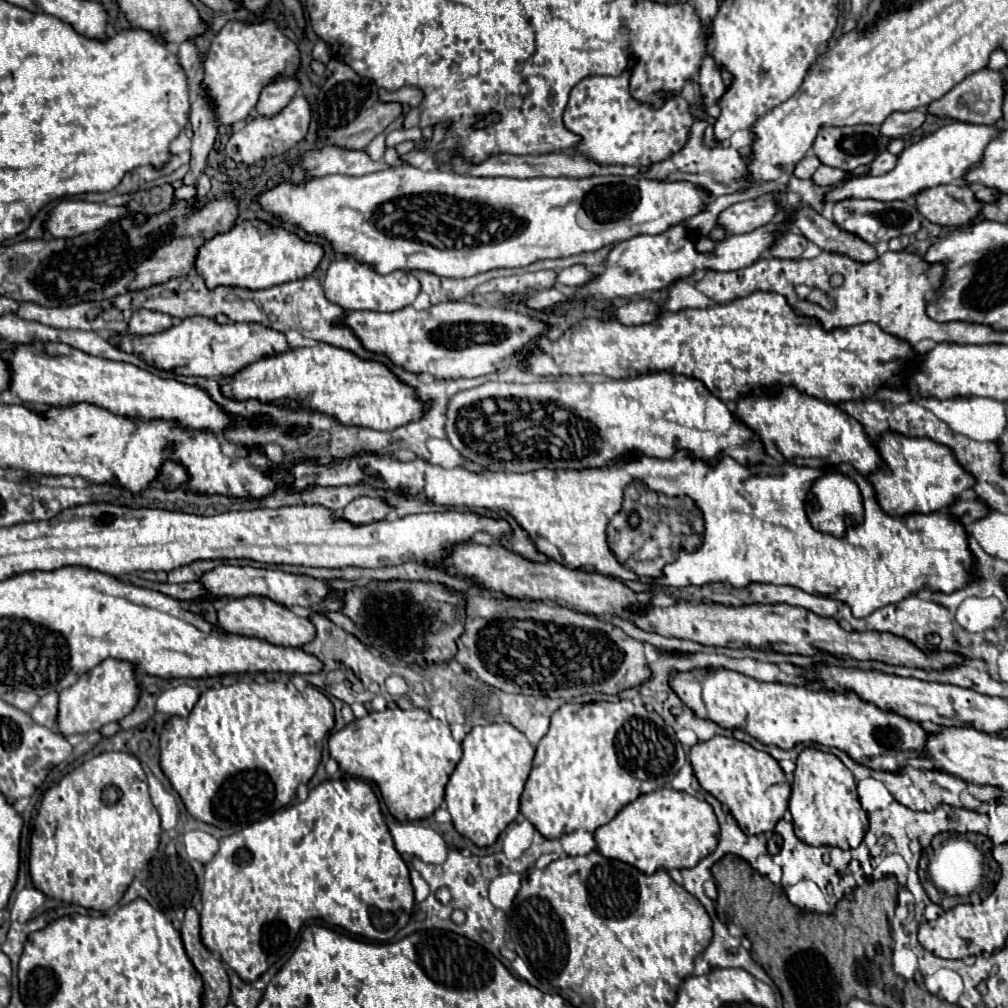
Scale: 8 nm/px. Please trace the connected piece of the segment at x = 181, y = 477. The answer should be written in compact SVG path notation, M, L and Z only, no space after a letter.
M165 463L161 469L161 475L159 475L159 481L165 485L165 489L175 489L187 481L187 473L177 463Z

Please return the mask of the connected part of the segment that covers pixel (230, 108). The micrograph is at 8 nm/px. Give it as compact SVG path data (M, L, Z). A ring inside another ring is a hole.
M273 19L229 21L211 41L205 67L205 87L215 101L217 119L225 125L245 121L255 107L263 87L279 77L293 77L301 65L301 51L285 37Z

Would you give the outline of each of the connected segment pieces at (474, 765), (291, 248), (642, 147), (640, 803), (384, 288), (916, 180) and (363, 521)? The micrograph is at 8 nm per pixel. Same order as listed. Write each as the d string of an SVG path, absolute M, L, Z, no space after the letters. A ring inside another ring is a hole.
M511 723L473 727L461 745L463 757L445 787L447 811L463 837L477 847L489 847L519 813L519 797L529 777L535 749Z
M243 221L237 223L231 231L227 233L217 233L213 239L205 241L199 247L197 259L195 259L195 271L205 279L207 287L249 287L251 291L265 289L265 287L275 287L293 279L303 279L315 271L323 257L321 245L315 243L305 243L301 241L295 233L285 231L283 227L271 227L263 221Z
M623 73L619 77L587 77L583 79L579 85L573 87L571 91L571 103L567 103L567 109L563 113L563 121L565 127L577 135L583 137L583 141L579 143L577 151L585 153L589 159L593 159L595 163L601 165L637 165L637 167L647 167L651 163L663 161L665 157L673 155L675 151L679 151L689 135L689 127L693 125L693 117L689 113L689 105L681 95L673 95L669 101L665 101L665 105L661 109L651 109L649 105L643 105L639 101L635 101L629 95L629 73Z
M671 787L639 795L625 805L607 825L595 831L597 851L609 859L617 859L651 875L659 869L687 869L695 867L707 857L719 839L719 823L713 807L693 795L675 791Z
M339 259L329 265L323 281L323 291L331 303L337 303L347 311L367 309L367 311L393 313L415 301L419 293L419 281L409 271L393 271L389 275L379 275L369 265L363 265L351 259Z
M999 121L997 125L973 125L973 123L951 123L941 127L939 131L931 133L929 137L913 143L907 147L899 159L895 169L891 169L885 175L873 177L873 175L861 175L861 177L849 177L843 183L835 185L823 195L825 203L839 203L841 199L875 199L875 201L907 201L910 197L915 197L924 189L931 189L937 185L947 185L947 183L961 183L963 175L967 169L981 161L983 149L987 143L999 133L1003 123Z
M359 497L355 501L351 501L343 513L341 519L353 523L353 525L369 525L375 523L379 519L383 519L387 513L391 511L391 507L387 503L383 503L381 499L373 499L373 497Z

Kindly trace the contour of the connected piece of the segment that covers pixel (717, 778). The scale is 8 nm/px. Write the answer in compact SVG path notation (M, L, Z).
M717 735L709 741L699 741L693 745L689 751L689 763L699 785L729 807L745 835L771 831L787 811L791 785L787 783L779 763L769 753L757 751L733 737Z

